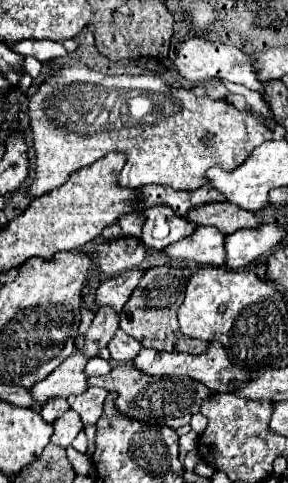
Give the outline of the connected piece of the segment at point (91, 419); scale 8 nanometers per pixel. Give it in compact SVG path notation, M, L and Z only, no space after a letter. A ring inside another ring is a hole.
M88 387L82 395L70 395L68 405L82 417L84 425L96 425L102 415L106 391L102 387Z

